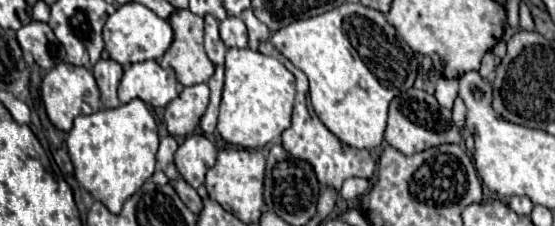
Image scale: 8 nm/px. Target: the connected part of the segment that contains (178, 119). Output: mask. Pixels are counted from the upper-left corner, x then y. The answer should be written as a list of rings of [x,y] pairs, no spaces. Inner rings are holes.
[[[194,84],[184,88],[178,98],[174,98],[164,112],[164,124],[168,132],[176,138],[186,138],[192,134],[206,112],[210,90],[206,84]]]

